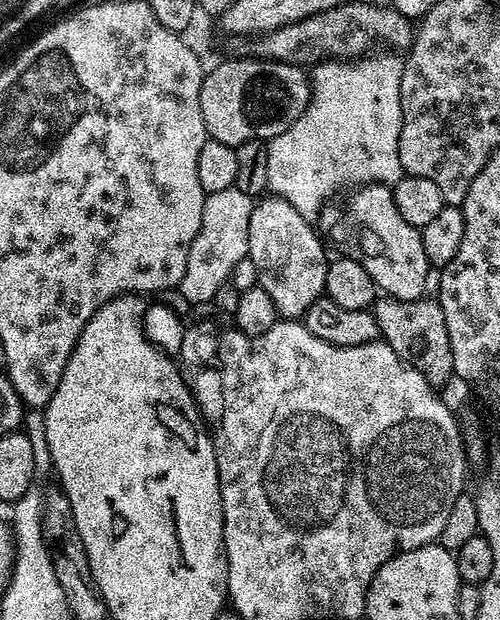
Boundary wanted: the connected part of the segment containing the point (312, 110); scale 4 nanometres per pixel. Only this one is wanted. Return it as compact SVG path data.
M369 53L355 61L329 59L327 63L315 64L310 71L312 96L302 117L298 117L286 133L267 140L268 191L290 201L290 205L310 221L319 216L335 191L364 187L367 183L395 185L405 176L398 157L398 137L402 129L400 78L404 61L396 53L376 54Z

